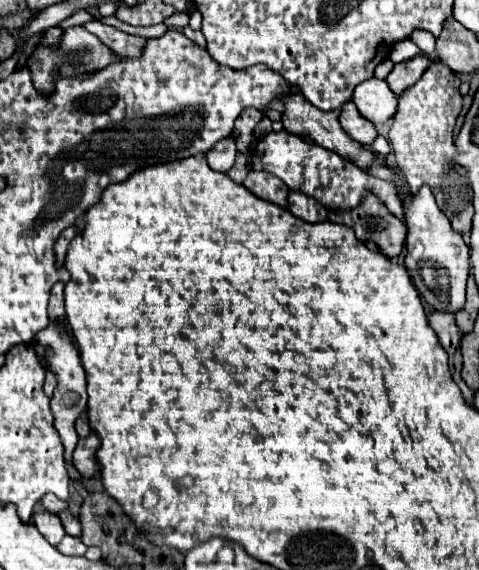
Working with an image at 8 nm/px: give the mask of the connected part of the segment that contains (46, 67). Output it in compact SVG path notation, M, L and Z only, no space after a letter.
M69 27L63 33L63 43L55 51L47 51L47 47L39 47L31 55L31 75L35 77L35 87L39 91L51 91L51 79L55 71L63 71L63 75L75 75L75 71L97 71L99 67L105 67L111 63L111 59L117 59L109 47L99 43L95 35L91 35L85 27Z

